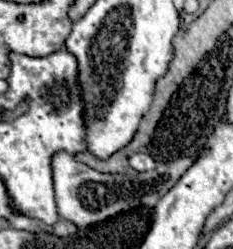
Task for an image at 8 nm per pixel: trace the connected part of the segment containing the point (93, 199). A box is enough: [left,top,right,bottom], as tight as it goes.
[53,153,197,229]

